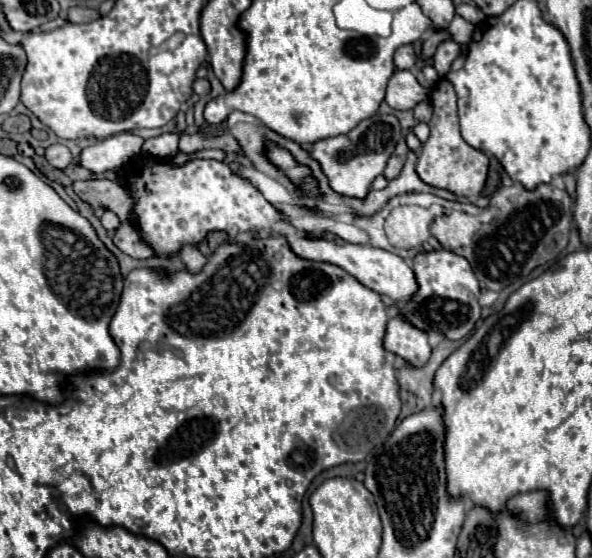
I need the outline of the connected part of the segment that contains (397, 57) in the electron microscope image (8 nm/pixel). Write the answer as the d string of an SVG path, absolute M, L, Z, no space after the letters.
M404 44L396 50L394 54L394 64L398 70L408 70L416 64L416 52L414 52L414 46L412 44Z

